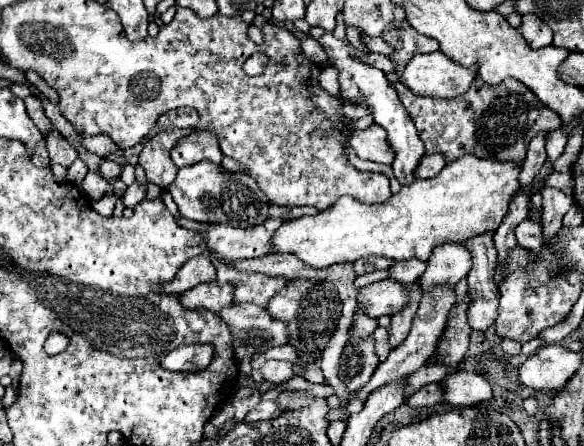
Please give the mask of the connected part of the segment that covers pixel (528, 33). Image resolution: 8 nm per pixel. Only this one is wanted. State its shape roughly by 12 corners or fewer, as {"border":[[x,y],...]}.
{"border":[[522,16],[520,34],[532,48],[552,44],[552,30]]}

